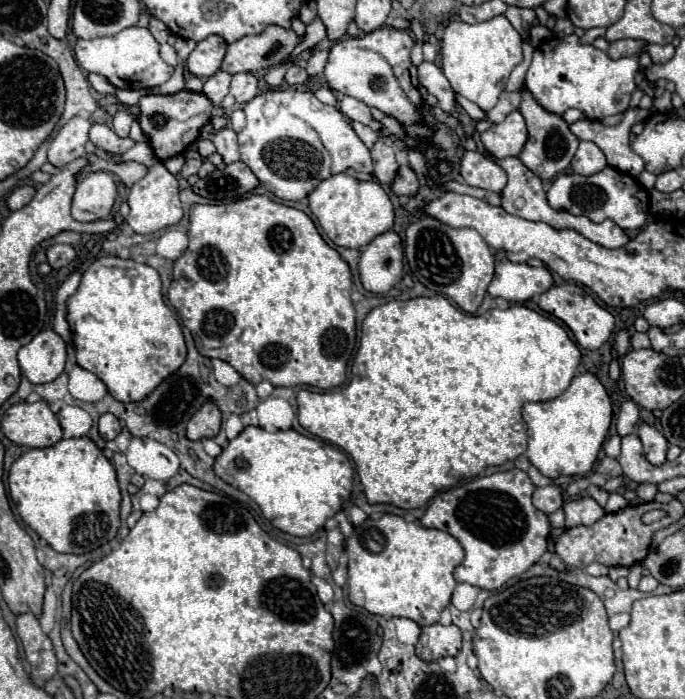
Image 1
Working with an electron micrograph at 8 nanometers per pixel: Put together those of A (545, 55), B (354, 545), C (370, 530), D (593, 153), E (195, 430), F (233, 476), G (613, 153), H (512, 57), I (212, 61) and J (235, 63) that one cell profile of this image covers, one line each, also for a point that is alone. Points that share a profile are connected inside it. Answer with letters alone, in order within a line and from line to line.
A
B C
D
E
F
G
H
I
J

